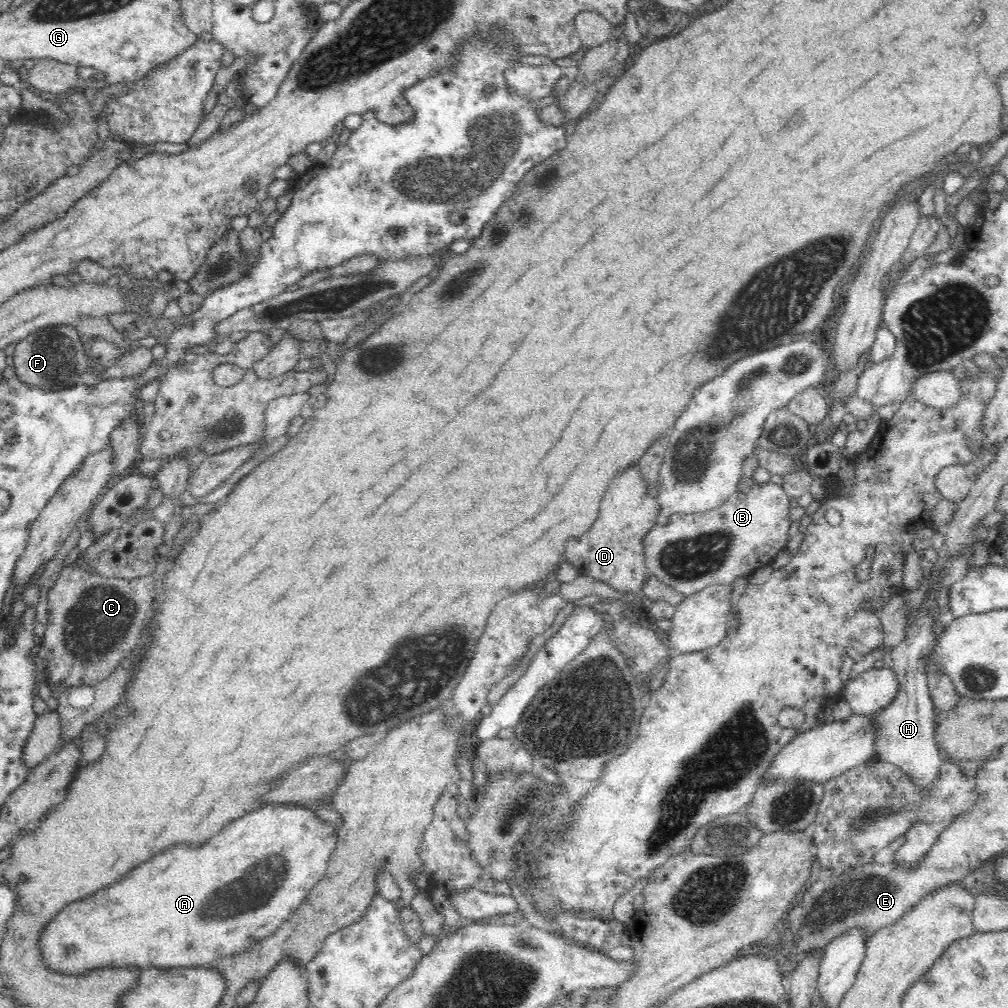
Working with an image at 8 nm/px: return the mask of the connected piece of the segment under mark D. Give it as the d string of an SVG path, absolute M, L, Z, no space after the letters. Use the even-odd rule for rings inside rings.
M626 468L612 480L602 500L600 516L589 531L567 540L563 560L570 562L578 575L586 574L605 582L617 594L624 592L630 597L640 597L642 586L651 574L645 565L644 536L659 522L659 513L659 503L648 493L648 483L640 468Z

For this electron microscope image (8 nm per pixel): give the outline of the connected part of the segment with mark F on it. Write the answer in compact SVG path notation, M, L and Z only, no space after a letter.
M48 326L36 332L32 332L27 337L17 342L15 353L13 354L13 366L16 370L16 377L32 388L40 388L46 392L59 392L73 388L80 384L80 376L86 373L90 359L85 353L86 340L78 333L74 326Z

